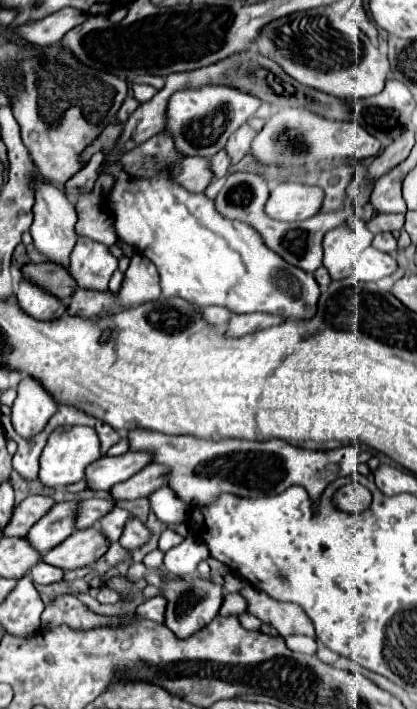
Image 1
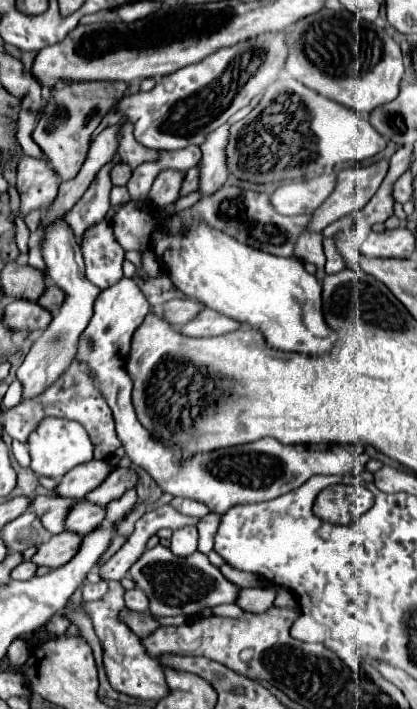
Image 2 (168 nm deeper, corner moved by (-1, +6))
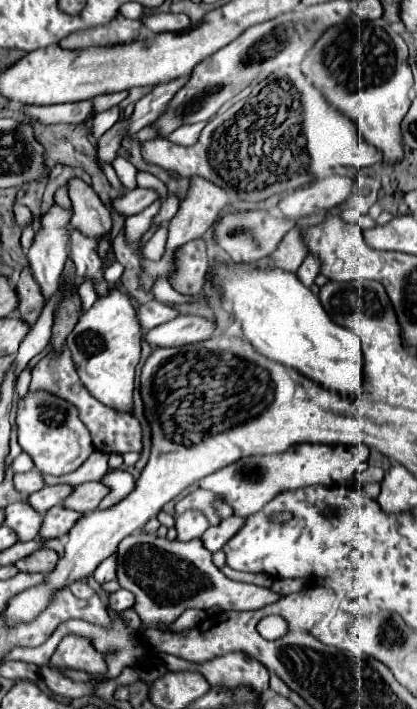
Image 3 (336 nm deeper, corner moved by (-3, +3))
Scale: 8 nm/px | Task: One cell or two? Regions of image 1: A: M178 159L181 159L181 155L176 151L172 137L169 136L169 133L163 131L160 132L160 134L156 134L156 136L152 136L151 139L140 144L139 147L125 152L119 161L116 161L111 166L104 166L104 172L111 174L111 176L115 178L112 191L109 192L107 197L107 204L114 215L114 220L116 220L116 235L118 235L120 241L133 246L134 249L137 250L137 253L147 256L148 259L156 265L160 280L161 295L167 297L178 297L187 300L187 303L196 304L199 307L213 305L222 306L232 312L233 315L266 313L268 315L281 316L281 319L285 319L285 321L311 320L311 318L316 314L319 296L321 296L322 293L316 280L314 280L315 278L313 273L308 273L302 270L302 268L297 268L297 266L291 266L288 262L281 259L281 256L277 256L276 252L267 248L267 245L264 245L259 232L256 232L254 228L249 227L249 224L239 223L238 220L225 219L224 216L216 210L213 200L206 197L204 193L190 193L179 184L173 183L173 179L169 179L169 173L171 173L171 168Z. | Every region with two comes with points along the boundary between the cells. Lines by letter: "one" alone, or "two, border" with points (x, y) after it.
A: one

